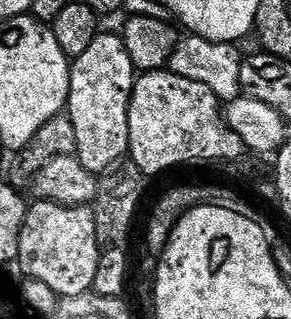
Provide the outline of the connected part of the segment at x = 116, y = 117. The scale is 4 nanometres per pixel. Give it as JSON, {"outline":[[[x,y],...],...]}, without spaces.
{"outline":[[[115,31],[99,32],[71,67],[71,94],[67,100],[67,109],[76,128],[76,155],[94,173],[105,172],[108,166],[129,153],[128,110],[137,77],[138,71],[127,44]]]}

